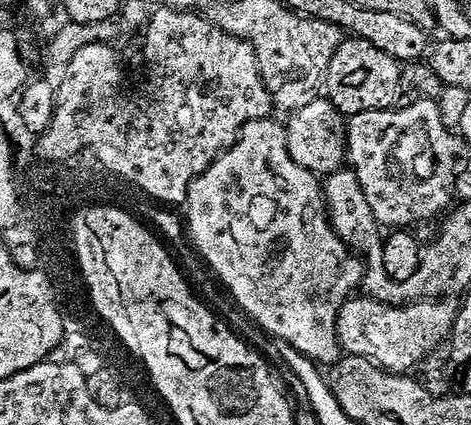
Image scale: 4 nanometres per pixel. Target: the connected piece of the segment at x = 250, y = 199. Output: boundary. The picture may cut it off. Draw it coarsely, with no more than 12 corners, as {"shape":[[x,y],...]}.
{"shape":[[274,118],[187,190],[189,239],[313,362],[363,260]]}

